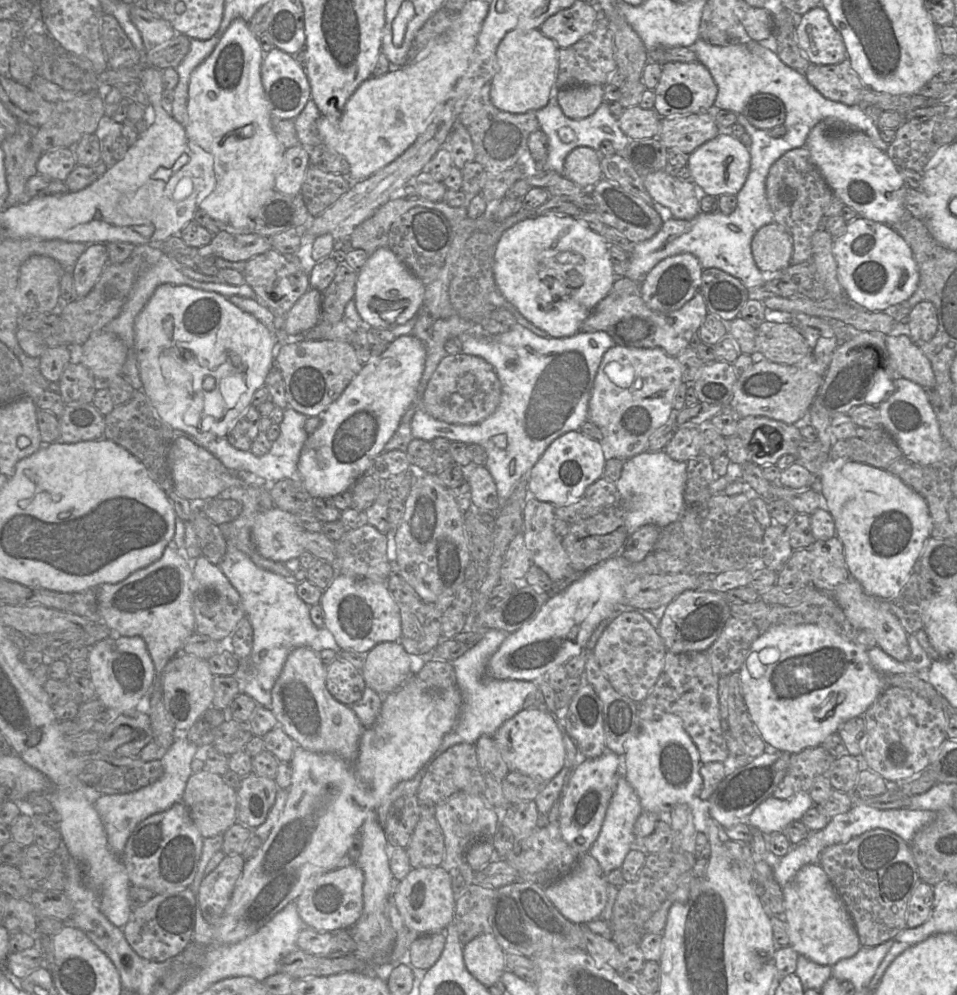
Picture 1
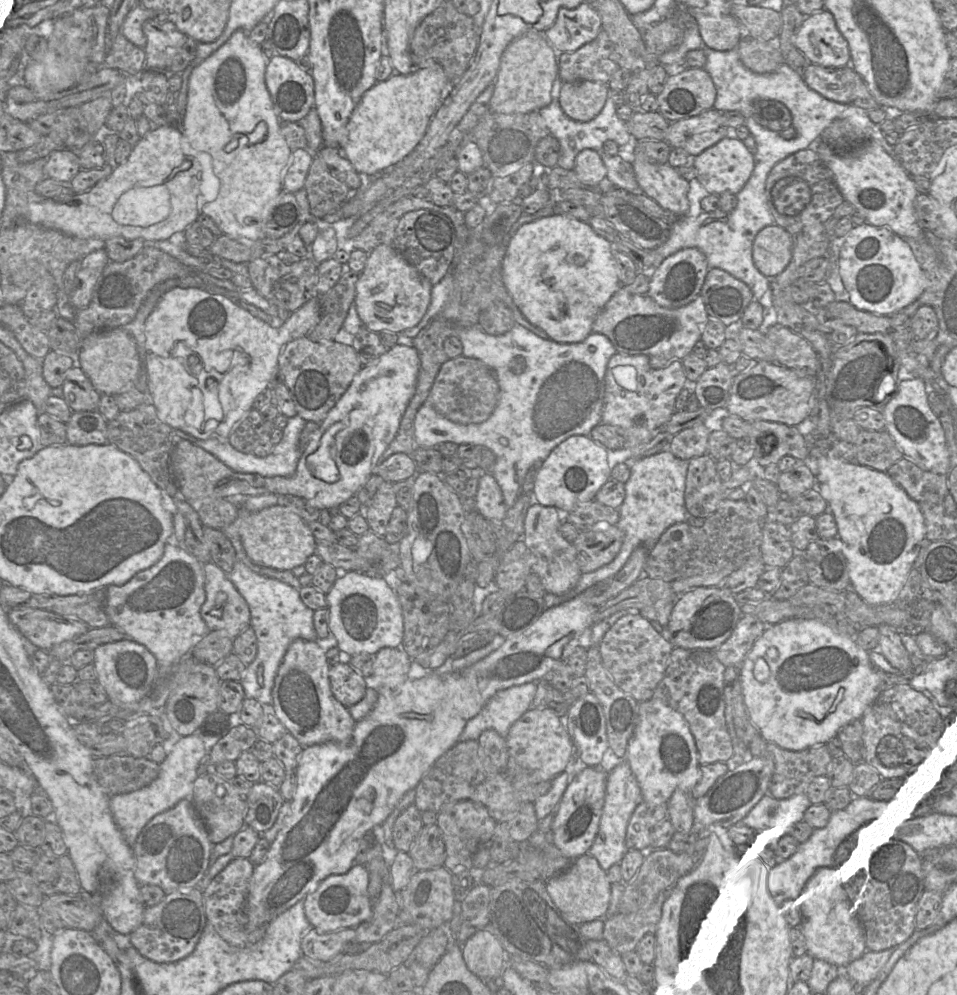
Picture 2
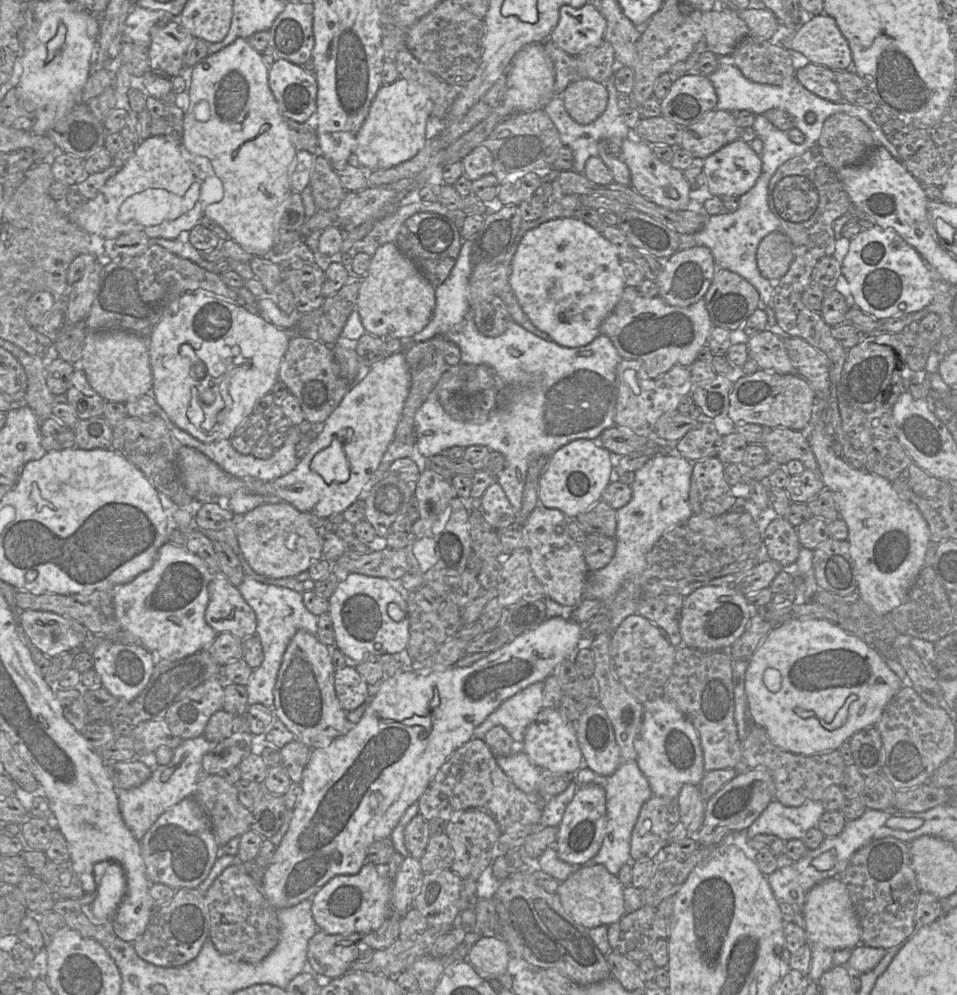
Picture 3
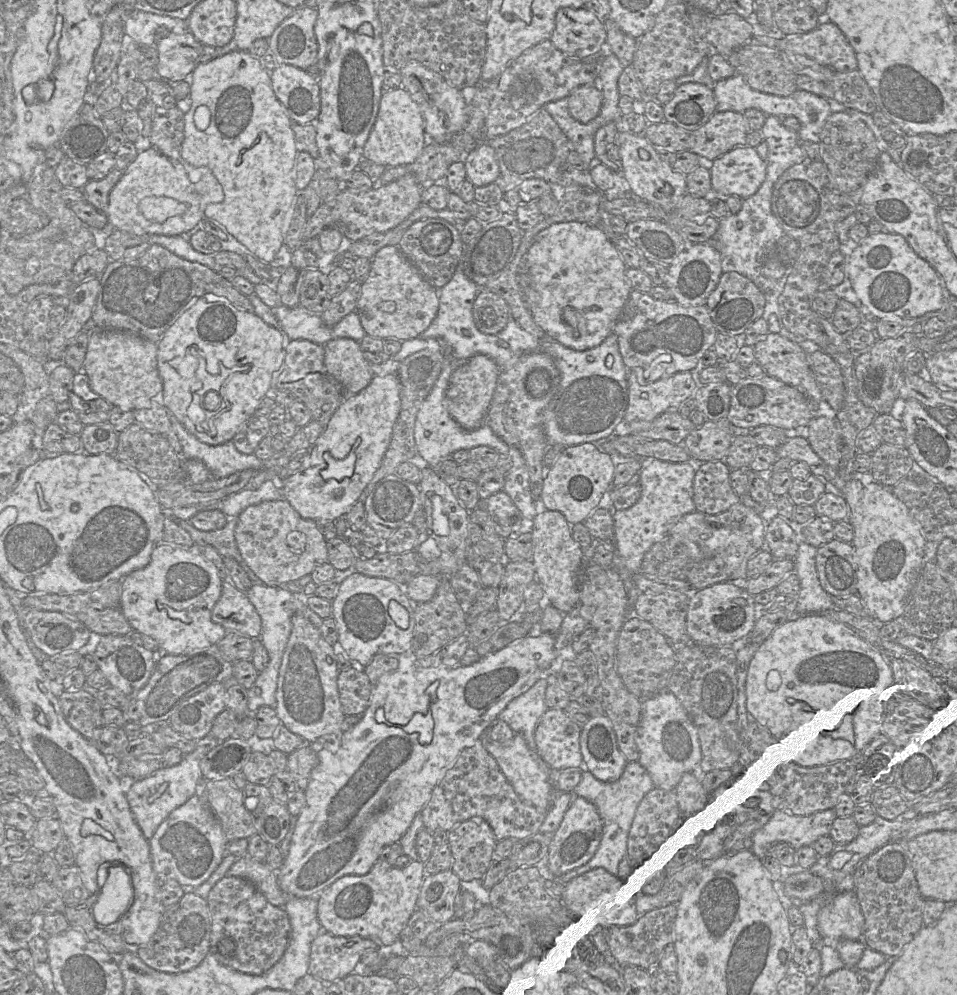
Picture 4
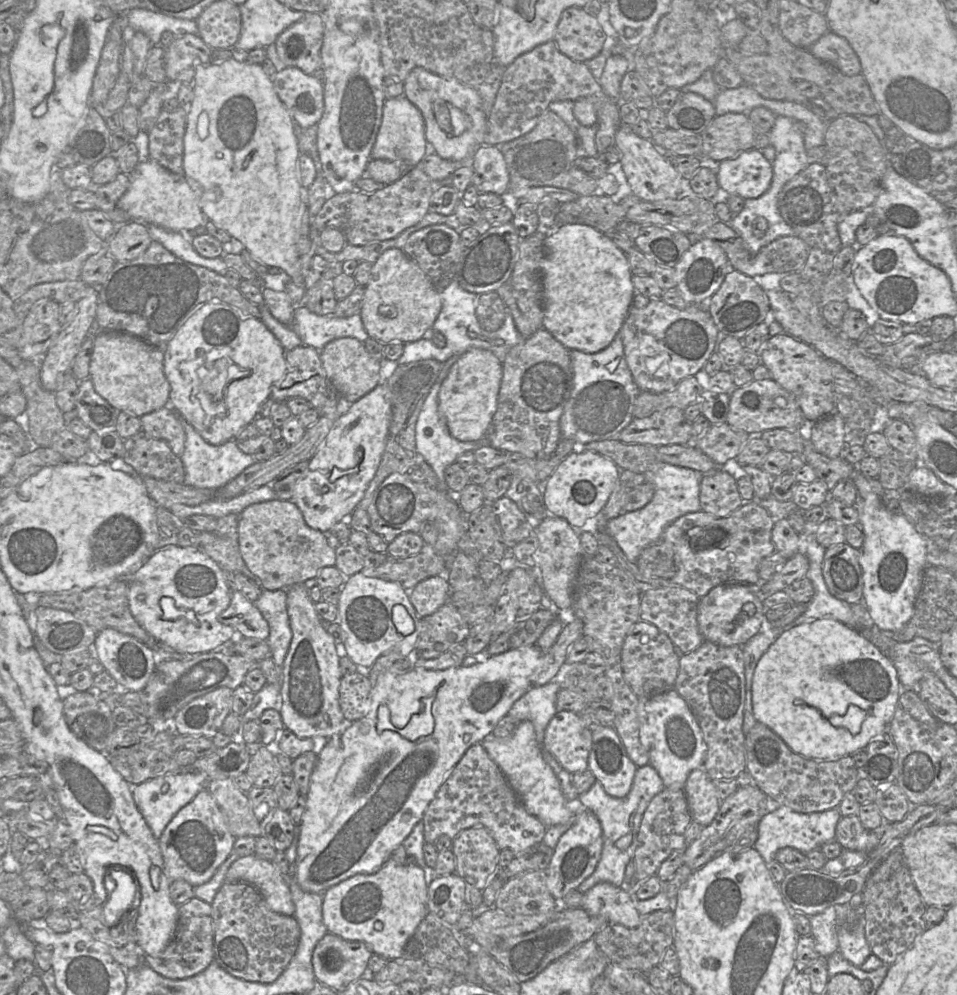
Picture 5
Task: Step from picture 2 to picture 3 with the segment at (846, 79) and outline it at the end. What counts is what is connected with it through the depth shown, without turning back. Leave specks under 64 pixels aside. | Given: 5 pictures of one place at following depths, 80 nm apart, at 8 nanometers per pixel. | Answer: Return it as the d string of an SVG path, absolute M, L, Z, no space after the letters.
M801 54L795 56L798 60L795 76L808 91L831 102L843 101L834 70L806 61Z

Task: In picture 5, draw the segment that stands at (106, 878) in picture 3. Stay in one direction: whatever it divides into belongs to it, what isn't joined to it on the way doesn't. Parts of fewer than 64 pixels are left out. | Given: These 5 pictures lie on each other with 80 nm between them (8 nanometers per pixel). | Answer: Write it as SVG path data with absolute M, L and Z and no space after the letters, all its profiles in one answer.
M111 868L108 877L114 883L114 888L108 895L107 901L102 905L103 917L108 926L118 922L121 914L131 905L136 886L132 874L123 868Z

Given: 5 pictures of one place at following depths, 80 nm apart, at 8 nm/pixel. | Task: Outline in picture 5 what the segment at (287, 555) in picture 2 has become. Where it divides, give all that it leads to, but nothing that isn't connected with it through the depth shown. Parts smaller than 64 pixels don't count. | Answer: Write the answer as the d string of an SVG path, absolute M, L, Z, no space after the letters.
M271 500L246 507L239 515L237 533L240 554L261 580L262 589L275 591L303 584L316 578L320 569L336 564L335 549L327 543L325 533L309 527L292 501Z

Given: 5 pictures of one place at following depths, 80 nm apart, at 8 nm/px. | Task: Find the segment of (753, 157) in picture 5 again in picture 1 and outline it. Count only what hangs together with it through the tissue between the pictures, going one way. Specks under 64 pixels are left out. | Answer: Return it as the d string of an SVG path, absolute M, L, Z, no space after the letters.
M719 133L688 155L687 167L691 173L691 181L700 186L706 195L737 195L743 187L751 165L749 150L739 138Z

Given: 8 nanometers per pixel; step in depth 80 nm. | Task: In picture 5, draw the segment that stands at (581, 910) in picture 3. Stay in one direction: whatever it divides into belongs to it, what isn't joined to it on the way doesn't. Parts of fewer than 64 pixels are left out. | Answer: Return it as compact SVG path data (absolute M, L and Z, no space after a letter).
M607 882L598 883L585 892L581 908L590 916L601 917L608 923L627 928L635 928L641 922L631 895L622 887Z

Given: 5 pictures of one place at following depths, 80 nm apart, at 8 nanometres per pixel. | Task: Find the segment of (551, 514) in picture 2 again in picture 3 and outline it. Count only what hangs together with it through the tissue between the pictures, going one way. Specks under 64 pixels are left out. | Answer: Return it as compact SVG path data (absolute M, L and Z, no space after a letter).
M538 504L526 521L526 529L529 561L534 577L543 584L547 597L574 609L584 598L589 571L582 546L567 532L567 520L568 518L559 509L546 508Z

